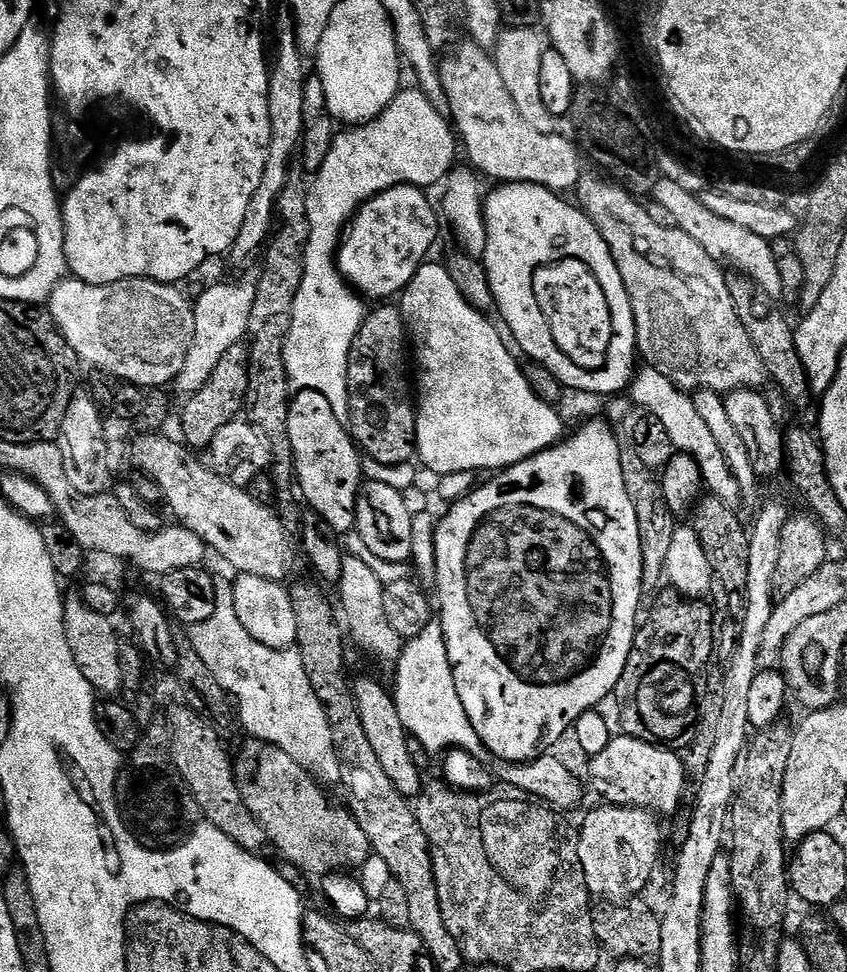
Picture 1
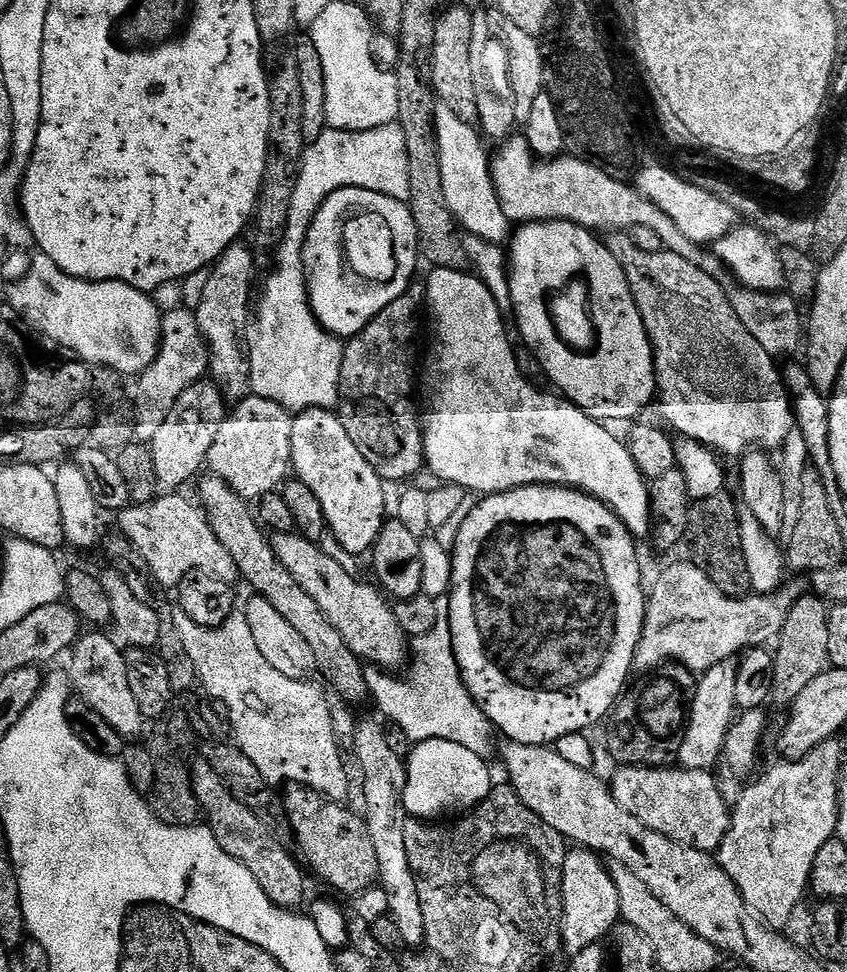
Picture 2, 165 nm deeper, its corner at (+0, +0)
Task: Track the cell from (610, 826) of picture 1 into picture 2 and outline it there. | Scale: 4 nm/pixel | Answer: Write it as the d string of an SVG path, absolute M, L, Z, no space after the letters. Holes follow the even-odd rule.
M592 850L572 851L569 851L562 860L564 882L560 930L563 947L569 948L569 953L575 954L592 944L601 943L621 919L621 914L618 890L606 864L604 868L605 861Z

